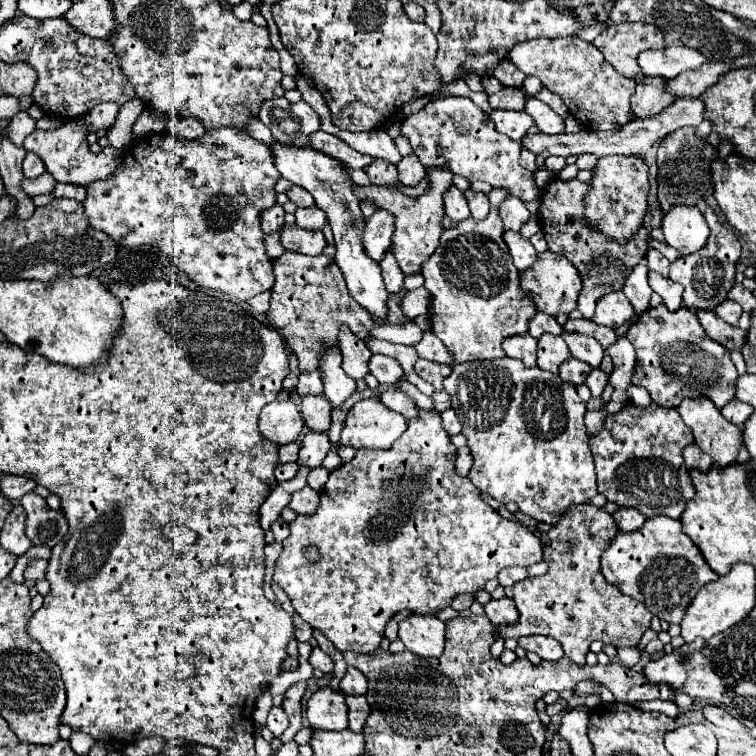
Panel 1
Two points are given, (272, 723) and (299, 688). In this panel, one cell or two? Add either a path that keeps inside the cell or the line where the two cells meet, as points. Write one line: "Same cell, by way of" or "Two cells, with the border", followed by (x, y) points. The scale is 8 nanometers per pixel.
Two cells, with the border (280, 737), (289, 727), (288, 716), (282, 707)

